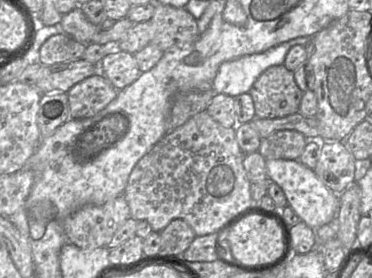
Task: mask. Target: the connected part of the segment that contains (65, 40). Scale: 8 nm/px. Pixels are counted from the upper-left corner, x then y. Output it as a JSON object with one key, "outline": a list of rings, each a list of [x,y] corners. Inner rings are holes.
{"outline":[[[60,33],[48,38],[37,53],[37,61],[42,66],[82,59],[87,44],[82,44],[70,36]]]}

